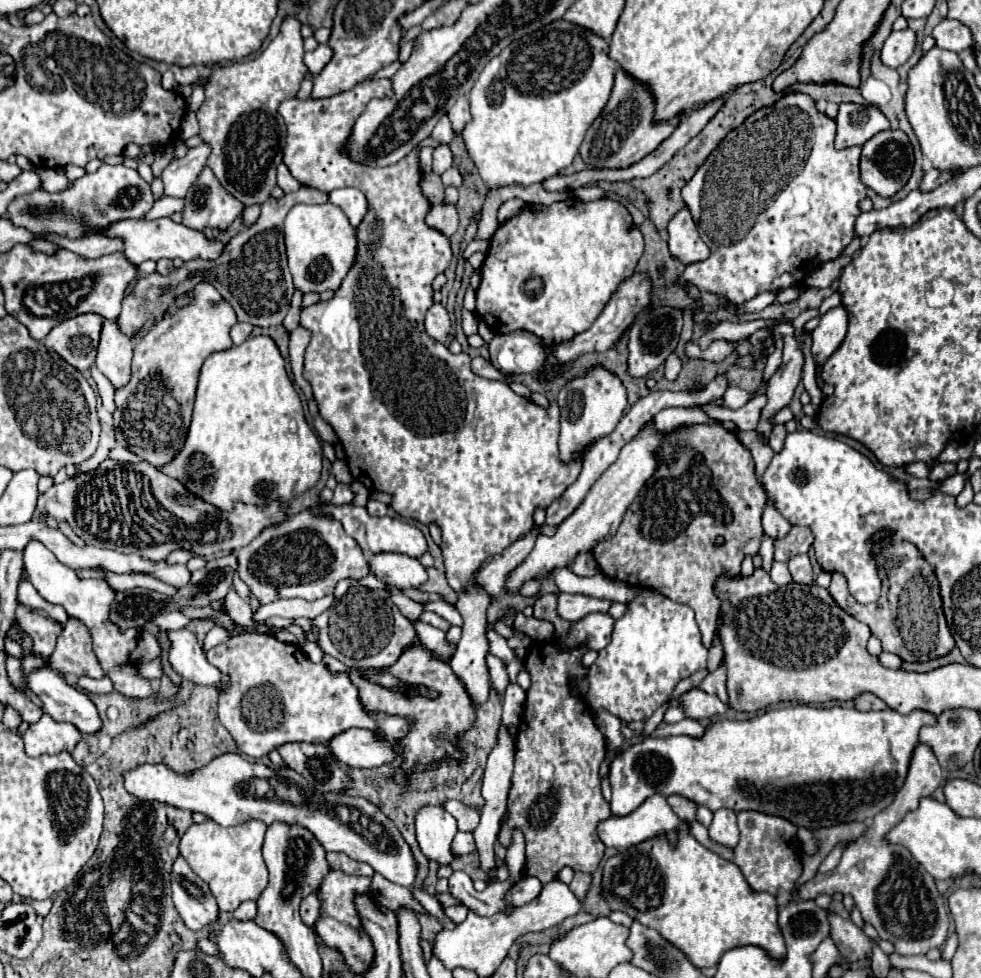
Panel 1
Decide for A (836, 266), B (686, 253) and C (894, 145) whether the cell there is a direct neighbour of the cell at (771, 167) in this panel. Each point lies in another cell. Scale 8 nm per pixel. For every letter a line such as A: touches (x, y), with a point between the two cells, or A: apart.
A: touches (817, 266)
B: touches (700, 236)
C: touches (859, 171)

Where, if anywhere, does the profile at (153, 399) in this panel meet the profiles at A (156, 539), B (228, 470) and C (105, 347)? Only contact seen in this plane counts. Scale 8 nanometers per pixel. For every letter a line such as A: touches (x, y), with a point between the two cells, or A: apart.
A: touches (149, 463)
B: touches (193, 405)
C: touches (130, 367)

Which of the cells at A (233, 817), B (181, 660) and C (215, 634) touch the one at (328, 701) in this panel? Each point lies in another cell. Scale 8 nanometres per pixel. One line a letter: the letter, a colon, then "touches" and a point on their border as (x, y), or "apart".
A: touches (248, 757)
B: touches (217, 669)
C: touches (219, 644)

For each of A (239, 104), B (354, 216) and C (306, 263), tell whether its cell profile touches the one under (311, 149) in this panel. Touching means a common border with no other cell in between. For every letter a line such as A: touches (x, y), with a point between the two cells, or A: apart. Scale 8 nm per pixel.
A: touches (284, 124)
B: touches (363, 195)
C: touches (353, 262)

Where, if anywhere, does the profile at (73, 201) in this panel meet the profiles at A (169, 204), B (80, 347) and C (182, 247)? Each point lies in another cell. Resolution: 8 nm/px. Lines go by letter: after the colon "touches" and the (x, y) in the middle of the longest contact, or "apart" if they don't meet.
A: touches (151, 208)
B: apart
C: touches (112, 223)

